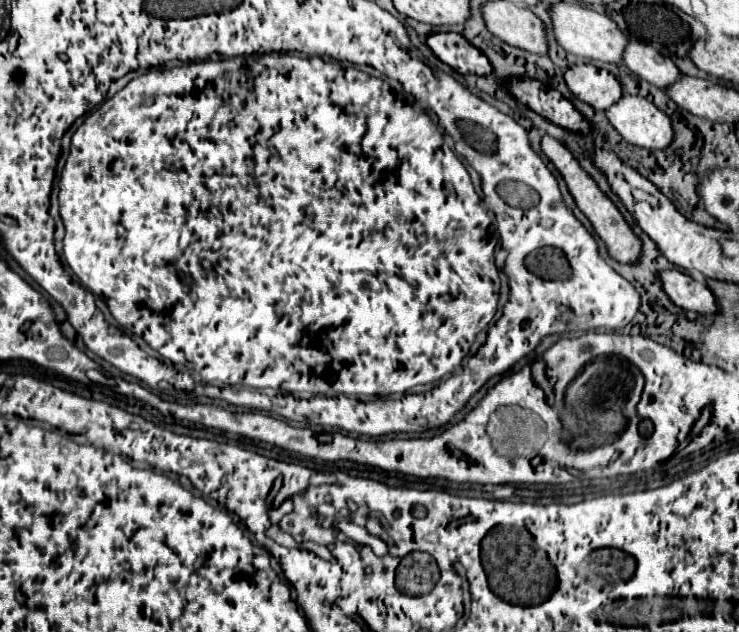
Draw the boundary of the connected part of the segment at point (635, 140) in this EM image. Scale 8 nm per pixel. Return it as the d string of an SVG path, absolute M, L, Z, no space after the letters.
M622 96L606 110L606 118L628 144L638 148L660 150L674 136L670 118L642 96Z

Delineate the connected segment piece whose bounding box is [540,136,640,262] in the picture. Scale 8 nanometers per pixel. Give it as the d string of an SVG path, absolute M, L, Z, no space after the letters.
M542 136L542 152L548 156L548 160L558 168L558 172L562 174L570 194L576 200L576 206L582 210L582 214L590 220L590 224L594 226L594 232L604 240L608 254L618 260L618 262L636 262L640 256L640 240L634 236L634 232L630 230L630 226L626 224L626 220L622 218L622 214L618 212L618 208L598 190L596 182L580 168L580 164L576 162L576 158L564 148L564 144L560 144L558 140L554 140L552 136Z

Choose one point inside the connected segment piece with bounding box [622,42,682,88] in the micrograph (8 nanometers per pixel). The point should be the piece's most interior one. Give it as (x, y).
(644, 61)

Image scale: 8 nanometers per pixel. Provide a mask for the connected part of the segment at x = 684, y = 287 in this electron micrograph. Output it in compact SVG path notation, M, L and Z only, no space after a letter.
M662 270L658 280L668 294L668 298L682 310L694 310L698 314L714 314L716 300L706 284L692 280L678 270Z

